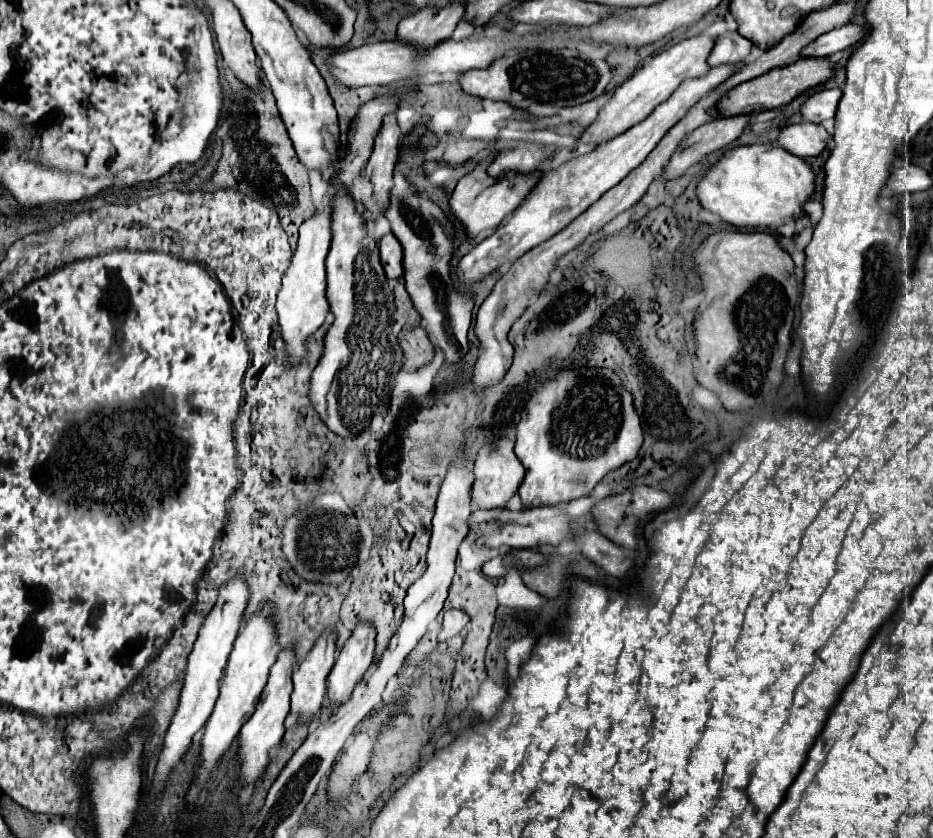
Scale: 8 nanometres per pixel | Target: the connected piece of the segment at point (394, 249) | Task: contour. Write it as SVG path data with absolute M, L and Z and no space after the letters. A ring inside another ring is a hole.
M391 232L379 240L379 250L381 250L381 264L385 268L385 274L389 278L399 278L403 272L401 268L403 252L401 252L401 244L397 244L397 238Z

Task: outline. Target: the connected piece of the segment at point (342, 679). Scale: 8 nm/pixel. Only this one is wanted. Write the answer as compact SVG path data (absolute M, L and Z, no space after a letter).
M359 624L345 642L339 658L327 678L327 698L335 708L341 708L363 680L367 668L373 664L375 632L371 624Z

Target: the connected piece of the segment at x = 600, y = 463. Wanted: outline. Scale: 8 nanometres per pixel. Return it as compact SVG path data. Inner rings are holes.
M581 370L579 374L577 372L559 372L549 384L543 384L535 394L533 394L533 400L529 400L529 404L525 406L523 414L521 414L521 422L517 424L517 442L515 442L515 454L517 458L521 460L523 468L525 468L525 478L523 478L523 484L519 488L519 496L521 496L521 502L523 502L523 508L533 508L533 500L535 502L541 502L543 506L555 506L555 504L561 504L561 502L571 502L571 500L577 500L581 496L589 496L593 492L593 488L601 482L601 478L617 468L621 468L625 462L633 460L637 456L637 450L641 446L641 440L643 440L643 432L641 432L641 420L637 416L637 412L633 410L633 398L631 394L621 386L621 380L615 372L611 370Z

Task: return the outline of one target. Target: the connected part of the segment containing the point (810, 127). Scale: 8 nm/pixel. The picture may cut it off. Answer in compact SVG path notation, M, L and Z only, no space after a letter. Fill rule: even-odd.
M791 124L781 130L777 142L781 148L785 148L791 154L797 154L799 158L811 158L819 156L827 148L829 134L821 124Z

